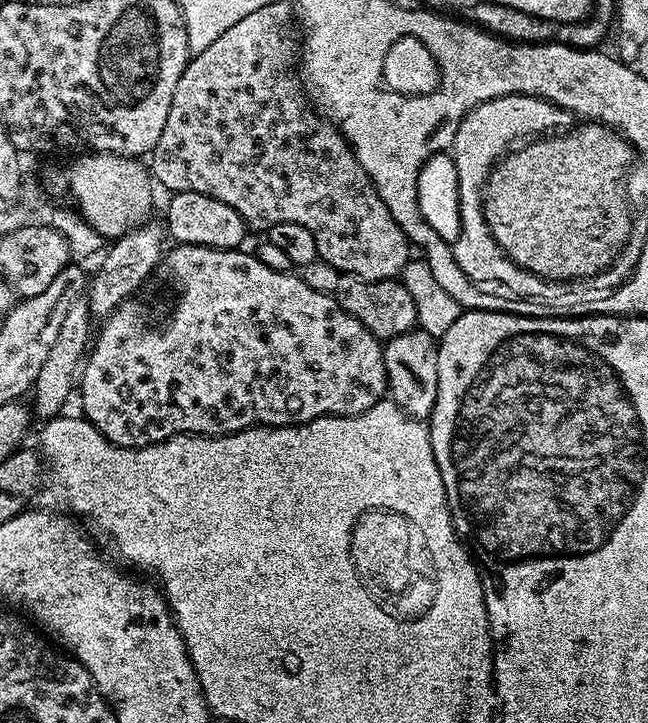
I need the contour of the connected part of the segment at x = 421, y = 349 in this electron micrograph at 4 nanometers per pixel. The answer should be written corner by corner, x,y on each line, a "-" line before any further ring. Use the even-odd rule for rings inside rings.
414,327
406,334
398,334
383,345
384,365
388,379
387,395
403,412
415,420
427,421
432,415
438,398
438,350
437,337
426,330

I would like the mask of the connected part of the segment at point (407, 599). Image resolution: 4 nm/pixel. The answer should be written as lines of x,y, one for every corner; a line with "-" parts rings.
399,510
363,512
352,531
351,554
361,584
379,599
384,611
389,612
395,620
415,620
434,602
436,571
432,565
430,550
426,546
426,538
422,538
420,526
410,522
407,514

